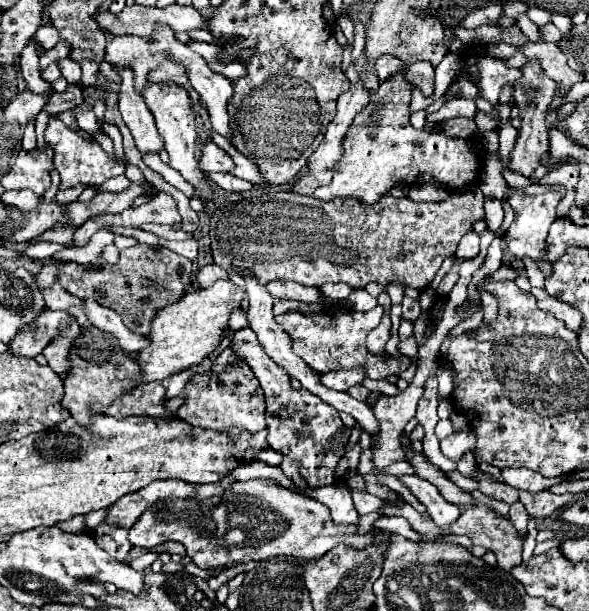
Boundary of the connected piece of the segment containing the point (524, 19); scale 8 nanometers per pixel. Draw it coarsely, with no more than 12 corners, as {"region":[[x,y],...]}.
{"region":[[525,14],[516,24],[531,42],[540,43],[538,25]]}

